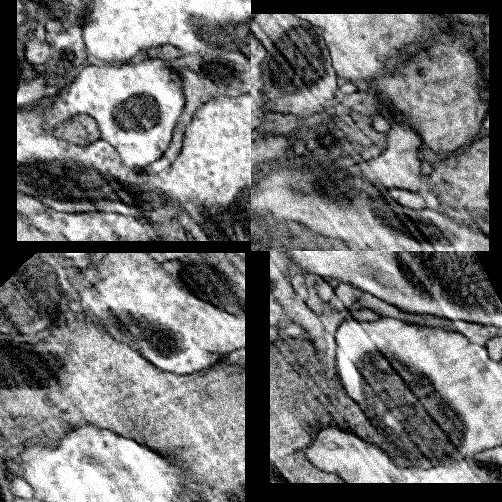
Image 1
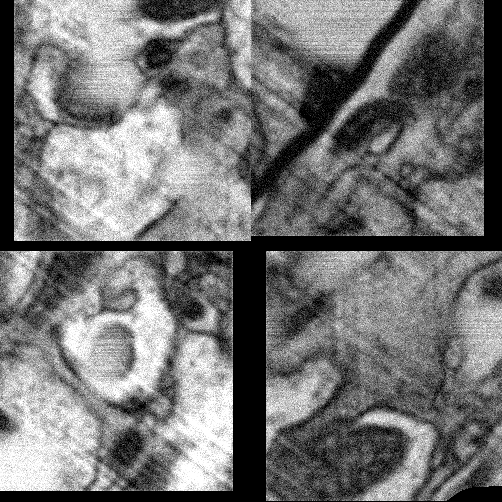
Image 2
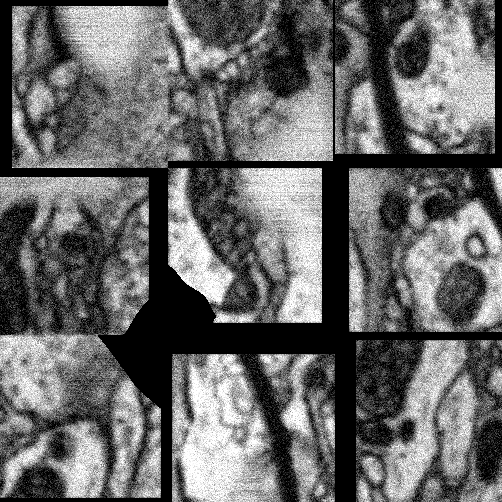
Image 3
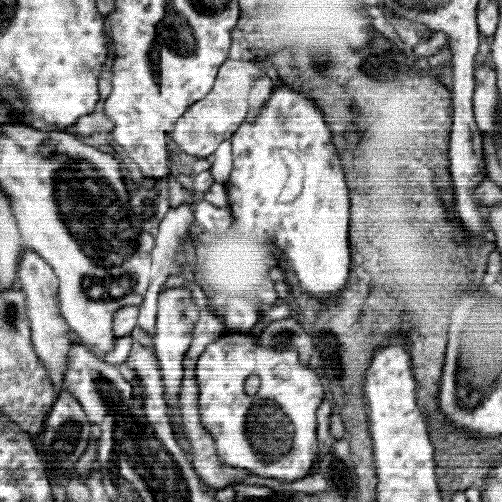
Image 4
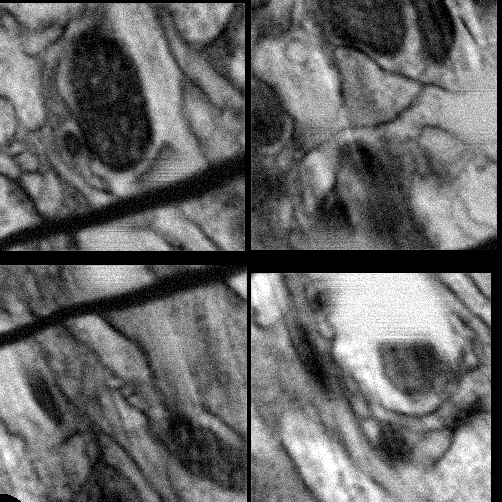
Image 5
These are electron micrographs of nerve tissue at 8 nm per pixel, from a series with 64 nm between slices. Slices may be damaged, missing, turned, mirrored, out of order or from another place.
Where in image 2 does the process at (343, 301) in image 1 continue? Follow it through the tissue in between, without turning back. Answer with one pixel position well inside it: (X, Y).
(464, 451)

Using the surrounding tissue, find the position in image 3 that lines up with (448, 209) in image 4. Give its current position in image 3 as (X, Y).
(92, 85)

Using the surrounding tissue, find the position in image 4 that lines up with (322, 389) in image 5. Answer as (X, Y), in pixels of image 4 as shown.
(348, 387)

